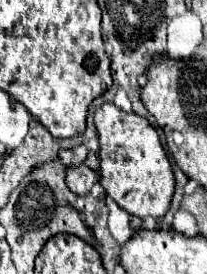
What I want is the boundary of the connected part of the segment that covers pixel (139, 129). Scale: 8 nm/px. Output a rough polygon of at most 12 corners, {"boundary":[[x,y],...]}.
{"boundary":[[95,112],[99,176],[133,216],[161,218],[175,178],[155,128]]}

